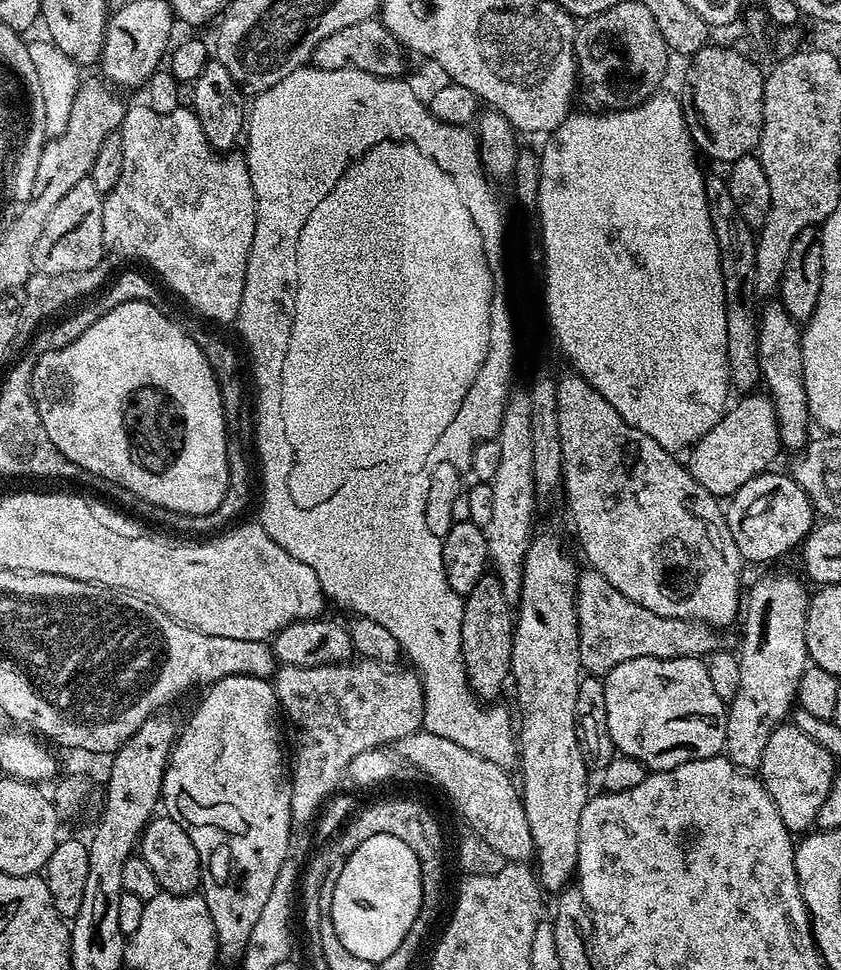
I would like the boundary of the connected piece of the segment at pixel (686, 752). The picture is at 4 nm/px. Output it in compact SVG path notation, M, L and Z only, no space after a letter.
M634 658L614 666L603 677L606 694L606 726L617 753L640 760L652 772L665 772L686 762L714 758L724 752L728 710L714 691L710 682L707 663L703 659Z

